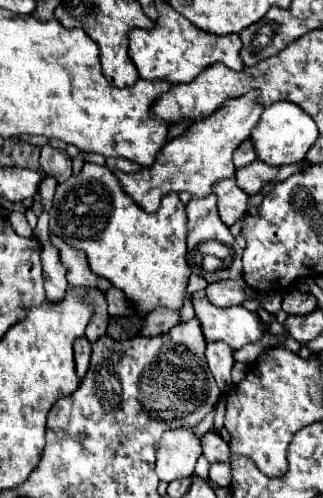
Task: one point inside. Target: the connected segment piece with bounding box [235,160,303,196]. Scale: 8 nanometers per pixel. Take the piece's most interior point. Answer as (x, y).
(252, 178)

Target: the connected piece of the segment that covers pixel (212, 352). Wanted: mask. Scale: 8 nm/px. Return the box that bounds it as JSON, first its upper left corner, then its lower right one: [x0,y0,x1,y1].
[205,342,233,394]

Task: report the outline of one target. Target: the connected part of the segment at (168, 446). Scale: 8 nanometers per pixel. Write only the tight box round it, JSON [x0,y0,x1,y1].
[155,426,201,482]

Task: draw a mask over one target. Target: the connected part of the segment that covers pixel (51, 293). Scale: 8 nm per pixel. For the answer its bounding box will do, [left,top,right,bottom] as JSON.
[41,242,67,302]

